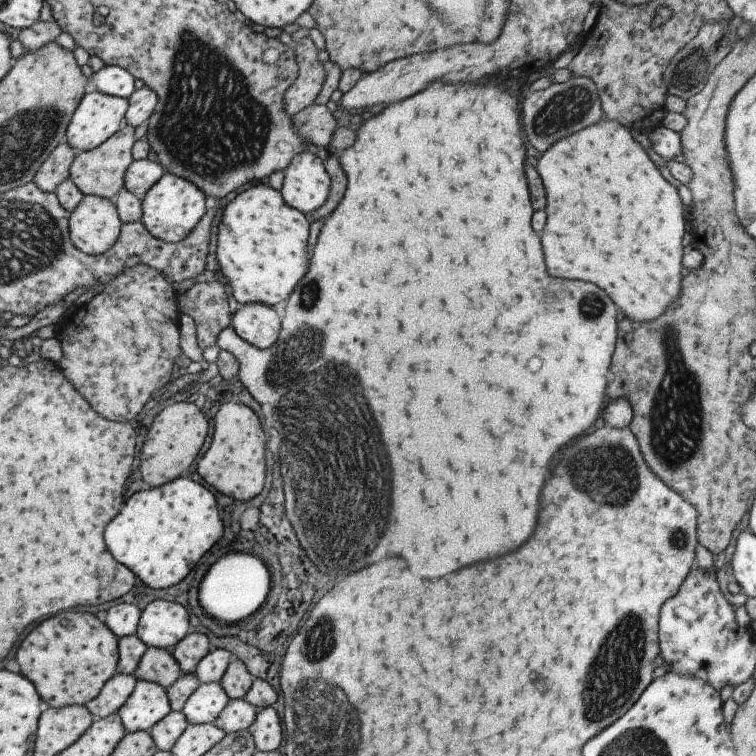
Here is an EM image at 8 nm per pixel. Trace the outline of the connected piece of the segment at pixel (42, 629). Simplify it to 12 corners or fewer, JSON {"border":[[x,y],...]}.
{"border":[[59,612],[19,644],[43,706],[84,705],[115,674],[117,637]]}

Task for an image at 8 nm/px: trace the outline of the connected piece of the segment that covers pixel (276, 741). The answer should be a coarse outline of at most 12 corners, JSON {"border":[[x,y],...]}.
{"border":[[258,709],[247,728],[257,751],[283,740],[275,709]]}

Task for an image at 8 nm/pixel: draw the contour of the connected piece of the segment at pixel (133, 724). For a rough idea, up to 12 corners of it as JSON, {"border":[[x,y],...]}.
{"border":[[135,681],[116,713],[126,732],[147,732],[171,710],[164,688]]}

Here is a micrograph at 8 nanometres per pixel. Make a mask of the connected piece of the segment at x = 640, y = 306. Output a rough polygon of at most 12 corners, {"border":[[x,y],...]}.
{"border":[[605,116],[537,160],[547,274],[679,296],[683,208]]}

